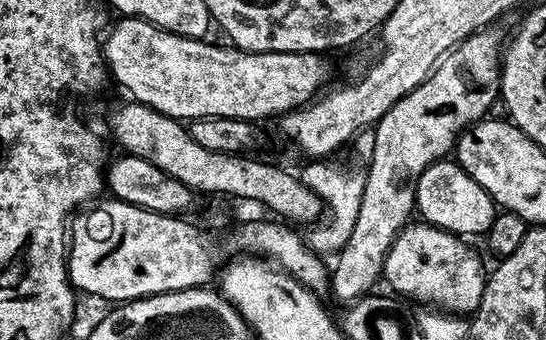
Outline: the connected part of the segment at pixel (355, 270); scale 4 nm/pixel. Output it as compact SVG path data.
M486 28L484 30L478 30L476 34L473 34L469 38L464 38L463 41L458 45L454 46L452 50L449 50L440 58L437 65L433 67L433 70L427 78L423 80L423 84L419 84L419 88L415 88L411 92L407 92L407 96L402 98L395 103L387 113L381 117L375 124L375 150L374 155L371 156L370 164L367 167L367 176L366 176L366 186L363 188L363 196L359 202L359 214L355 219L355 226L351 230L350 239L347 240L344 247L341 250L338 250L335 254L335 259L337 263L334 266L331 266L331 290L333 286L333 294L338 298L339 301L345 302L344 304L352 304L357 301L359 298L364 298L370 293L369 290L373 285L376 284L377 278L382 277L383 271L385 269L385 257L387 252L391 248L391 244L397 238L397 233L403 229L403 227L410 225L411 219L415 214L415 207L417 205L417 191L415 189L415 183L419 175L424 172L430 164L433 162L440 162L446 157L445 154L454 149L454 146L457 142L457 137L460 136L467 126L473 125L474 122L480 122L482 119L488 115L490 108L493 107L493 103L498 101L499 94L494 87L498 85L501 81L501 60L503 57L503 38L501 42L501 34L497 31L497 28Z

